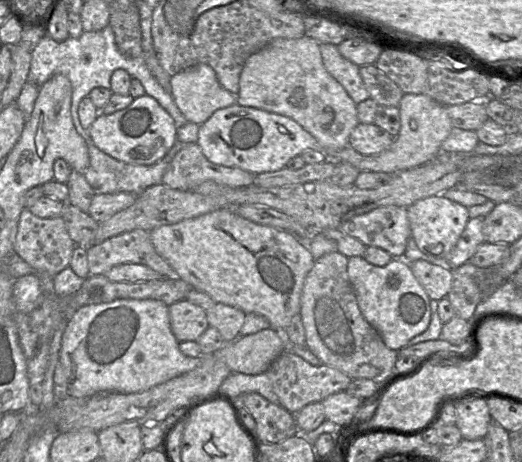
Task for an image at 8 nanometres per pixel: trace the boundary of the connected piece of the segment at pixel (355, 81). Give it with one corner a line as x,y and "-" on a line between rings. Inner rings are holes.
320,44
320,53
326,70
343,86
355,104
370,97
359,72
360,66
344,58
338,46

